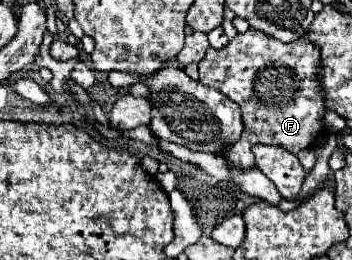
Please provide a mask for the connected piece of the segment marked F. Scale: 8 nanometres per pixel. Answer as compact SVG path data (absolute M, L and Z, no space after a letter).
M257 29L239 33L221 51L209 49L199 61L199 81L207 87L219 89L237 105L251 103L251 109L243 109L245 129L241 139L231 145L223 157L239 169L255 167L251 147L255 143L287 147L291 153L313 147L319 133L325 129L321 113L325 111L323 93L317 81L319 73L319 47L307 37L291 43L281 43Z

